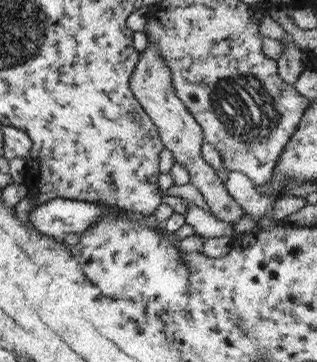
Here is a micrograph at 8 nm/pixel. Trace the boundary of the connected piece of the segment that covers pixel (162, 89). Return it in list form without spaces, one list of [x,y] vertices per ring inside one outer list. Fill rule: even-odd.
[[[148,40],[147,46],[140,52],[138,62],[136,62],[136,66],[134,67],[134,72],[132,72],[130,76],[129,88],[136,103],[138,103],[142,111],[149,116],[153,126],[156,128],[156,132],[163,147],[166,148],[168,152],[171,152],[174,160],[179,162],[187,170],[189,183],[198,189],[202,199],[210,209],[209,212],[214,215],[218,221],[228,222],[230,224],[233,224],[236,220],[240,220],[240,218],[244,218],[244,216],[252,219],[252,216],[246,214],[246,212],[240,209],[238,204],[234,202],[234,199],[225,189],[225,184],[216,176],[215,170],[200,156],[200,147],[203,142],[200,126],[195,122],[193,116],[186,111],[183,103],[174,96],[174,90],[172,90],[172,86],[170,86],[170,72],[168,72],[168,67],[162,62],[160,53],[157,51],[157,46],[148,45]]]

